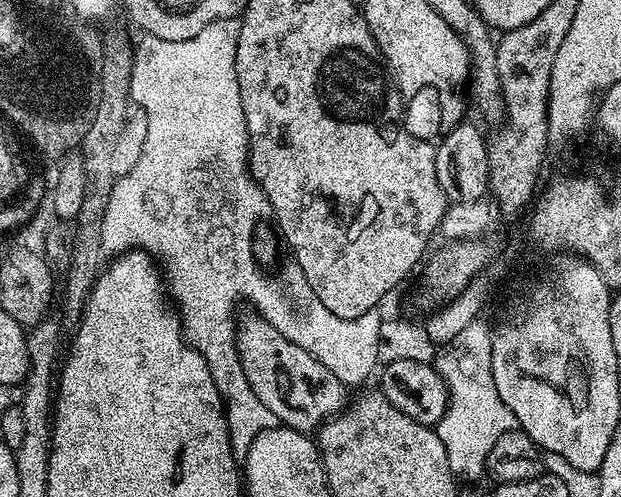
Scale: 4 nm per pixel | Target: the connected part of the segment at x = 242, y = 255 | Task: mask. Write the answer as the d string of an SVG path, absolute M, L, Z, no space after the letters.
M240 19L220 20L211 22L211 26L203 26L203 30L199 30L199 34L195 34L195 38L187 38L183 42L171 42L146 35L141 38L145 40L138 42L137 49L135 47L132 49L133 67L130 70L129 88L134 92L138 103L141 103L143 108L149 111L152 128L150 136L154 142L154 149L145 155L146 164L140 168L139 172L126 177L121 184L117 185L116 191L108 194L109 201L106 212L103 214L101 228L101 251L113 258L130 250L140 250L153 257L163 277L168 299L175 305L175 311L181 317L181 331L185 333L185 340L196 352L203 354L203 358L207 362L207 370L211 370L211 378L225 402L225 417L229 427L229 441L233 447L233 455L244 458L249 453L251 442L255 442L258 434L268 428L278 427L279 422L275 418L275 414L271 414L271 410L267 410L267 406L263 406L263 402L259 402L255 390L251 390L251 382L247 382L247 374L243 374L243 366L237 353L237 329L235 316L233 320L233 307L240 300L250 300L257 307L254 308L256 315L263 317L271 326L275 326L275 330L286 333L289 340L295 342L295 346L303 346L303 350L307 350L312 356L319 358L319 362L329 360L329 364L333 364L333 368L345 368L345 372L353 372L353 324L337 324L337 320L333 320L333 314L325 316L325 312L309 312L309 316L293 316L293 312L289 312L289 304L285 304L285 300L281 300L281 292L277 292L277 278L272 275L268 276L265 273L268 271L255 258L253 240L255 225L258 223L258 221L256 222L257 207L263 204L263 197L261 189L257 186L257 181L253 179L249 170L249 135L243 114L243 102L239 98L239 82L235 78L235 50L240 29Z

